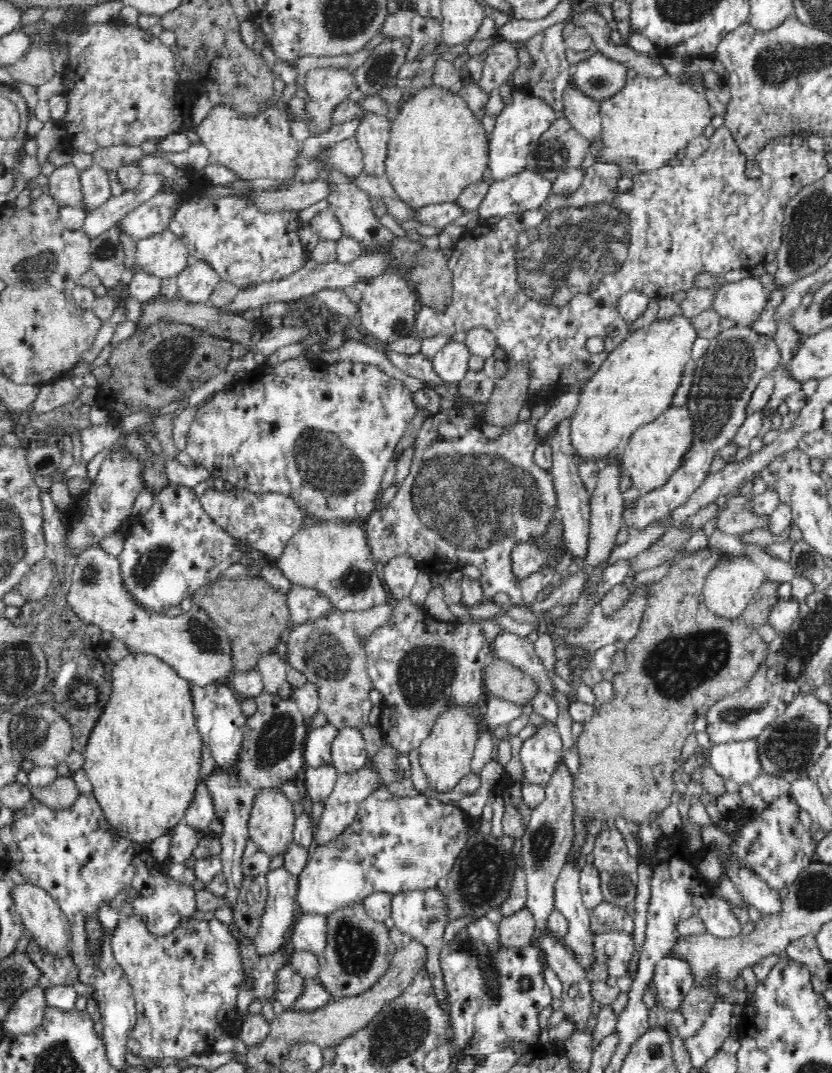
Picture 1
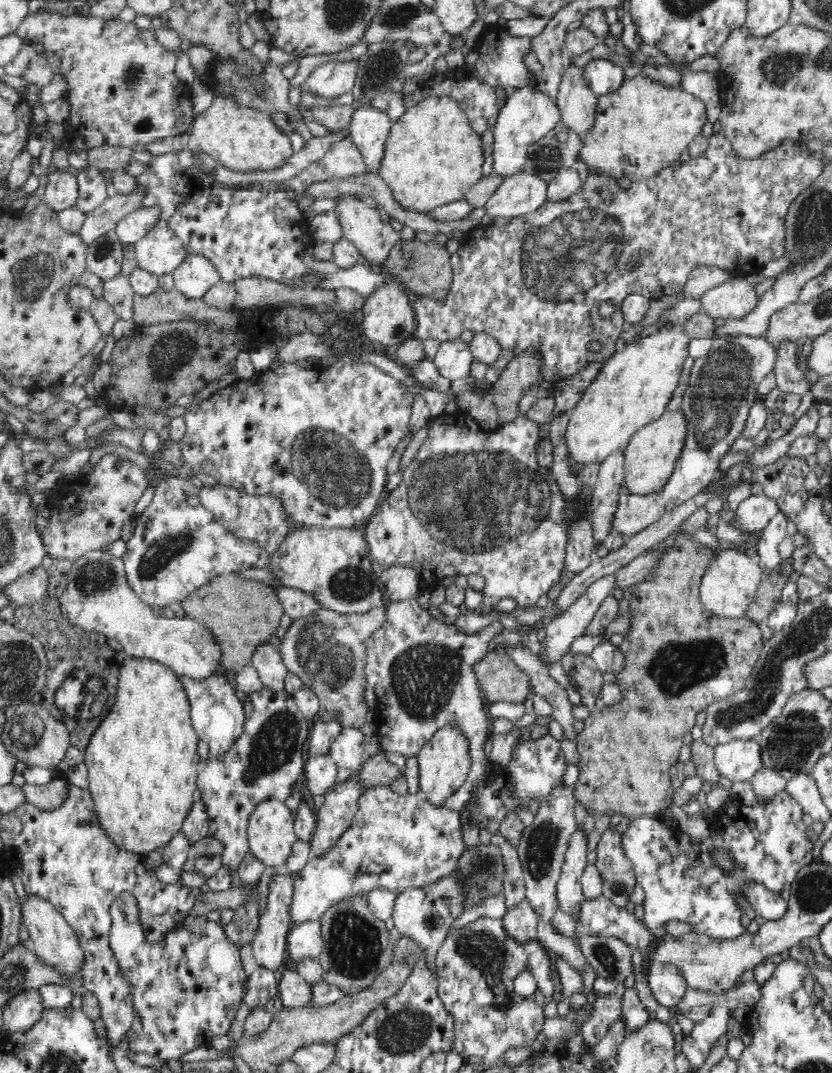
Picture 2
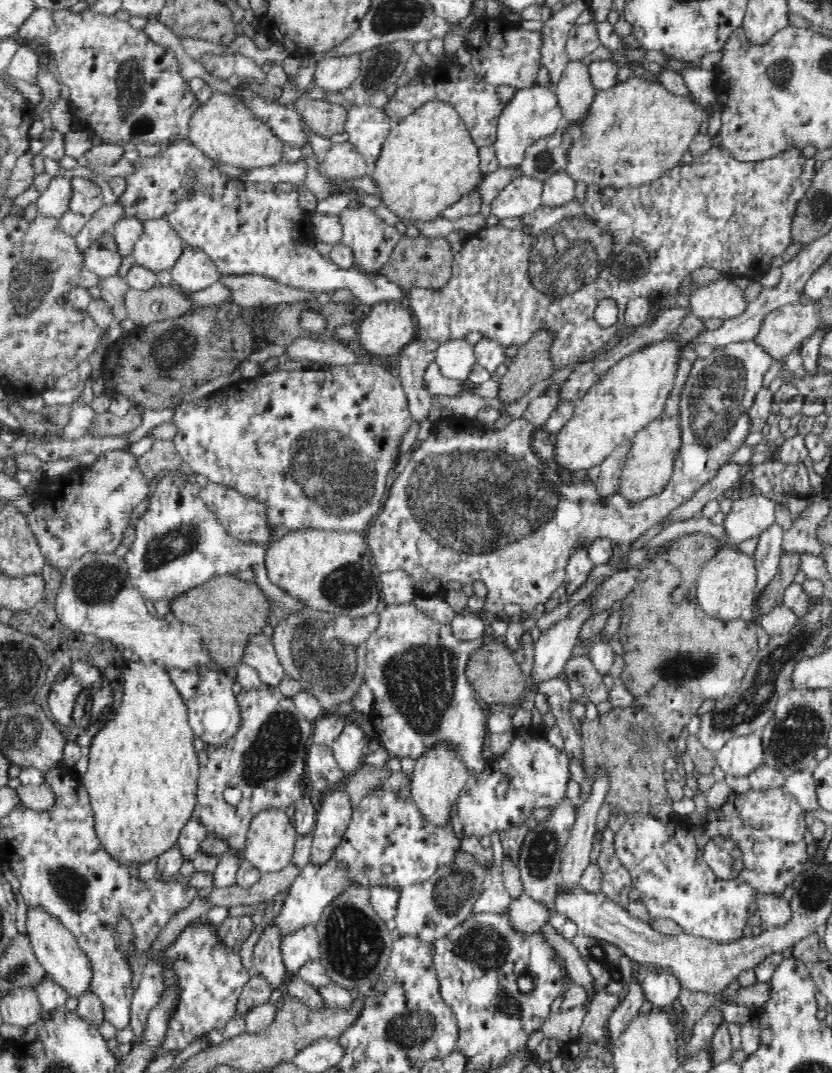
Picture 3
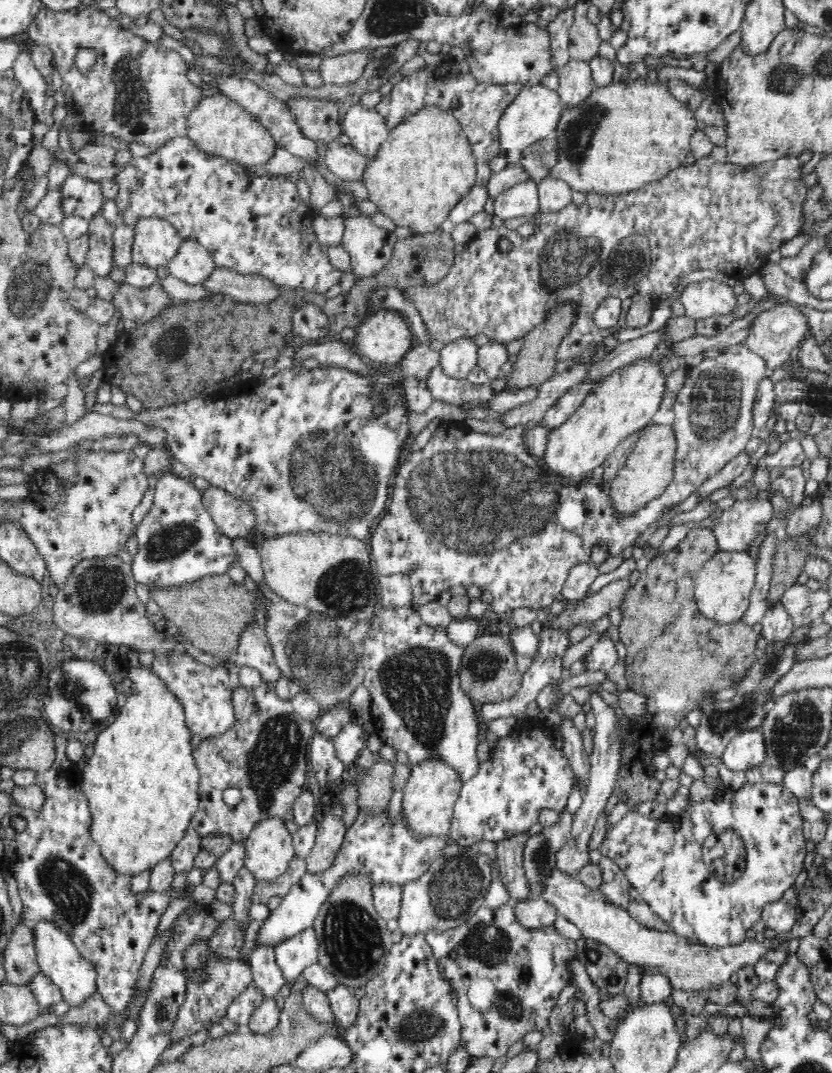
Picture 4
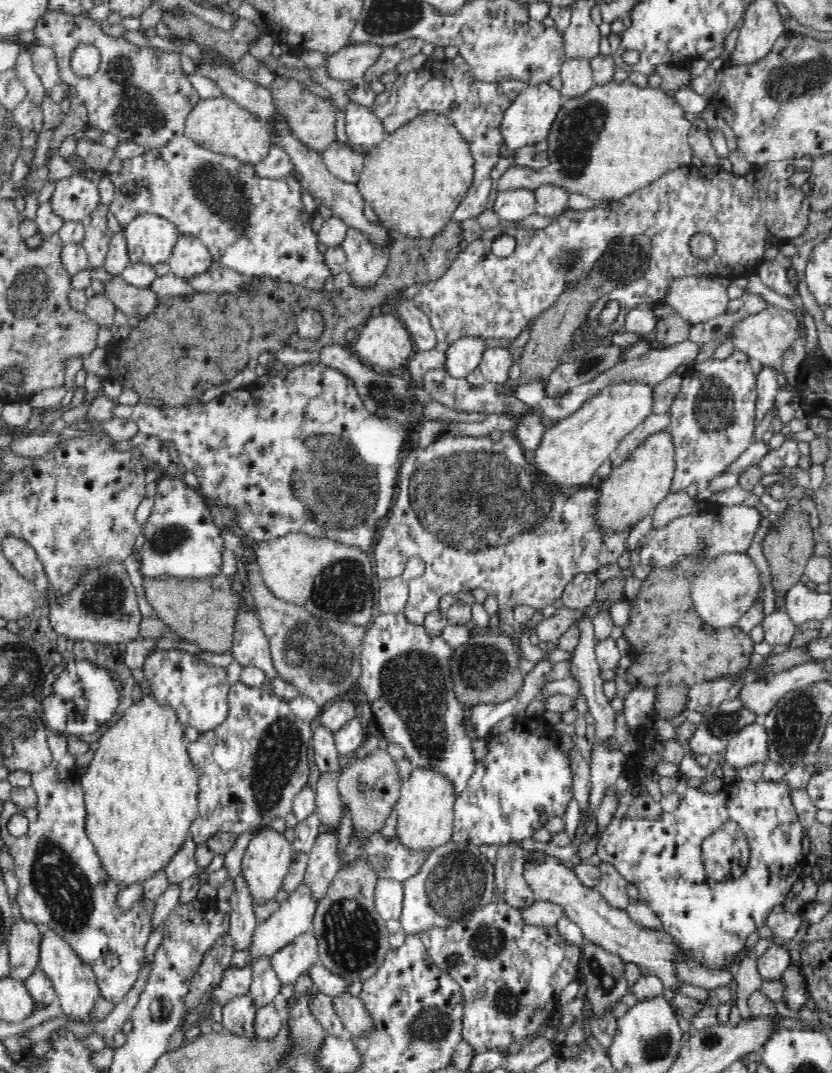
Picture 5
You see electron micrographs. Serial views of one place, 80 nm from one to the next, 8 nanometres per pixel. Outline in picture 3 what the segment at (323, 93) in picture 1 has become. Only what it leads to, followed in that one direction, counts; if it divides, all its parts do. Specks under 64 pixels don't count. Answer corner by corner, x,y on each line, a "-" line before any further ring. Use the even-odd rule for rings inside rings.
358,54
325,58
318,62
312,83
329,93
342,93
358,79
361,57

